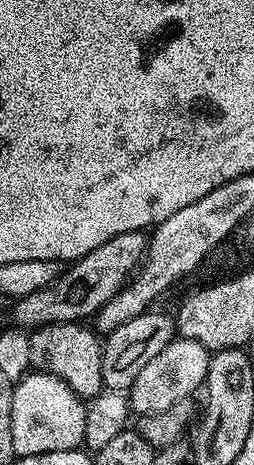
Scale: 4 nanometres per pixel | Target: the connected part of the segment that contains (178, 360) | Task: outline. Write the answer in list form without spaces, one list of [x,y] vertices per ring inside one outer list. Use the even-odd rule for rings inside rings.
[[[175,338],[170,345],[166,345],[153,360],[146,363],[145,368],[138,373],[138,377],[128,390],[131,410],[141,415],[162,412],[171,405],[185,402],[192,393],[196,392],[207,382],[209,361],[211,354],[201,342],[192,338]]]

